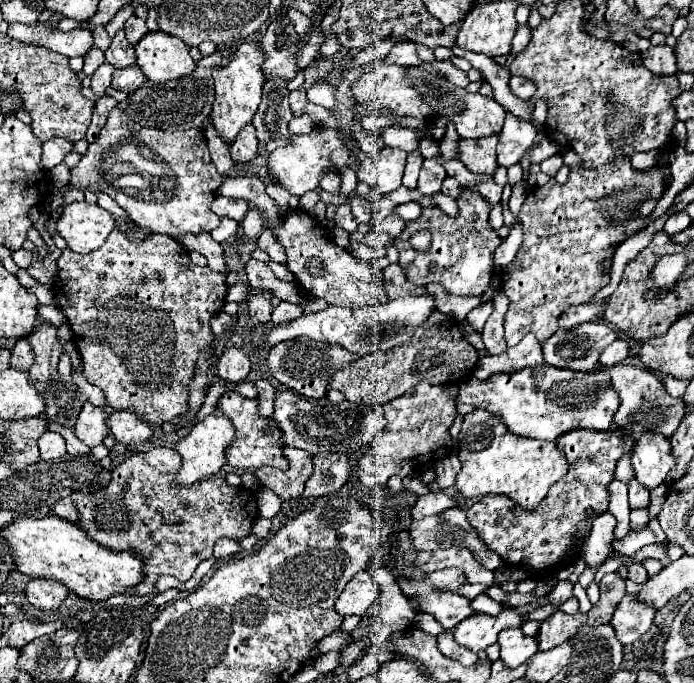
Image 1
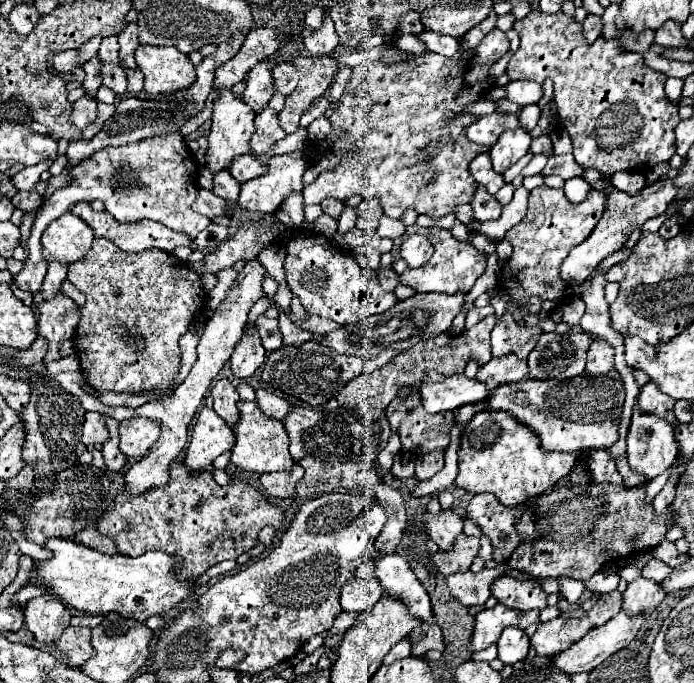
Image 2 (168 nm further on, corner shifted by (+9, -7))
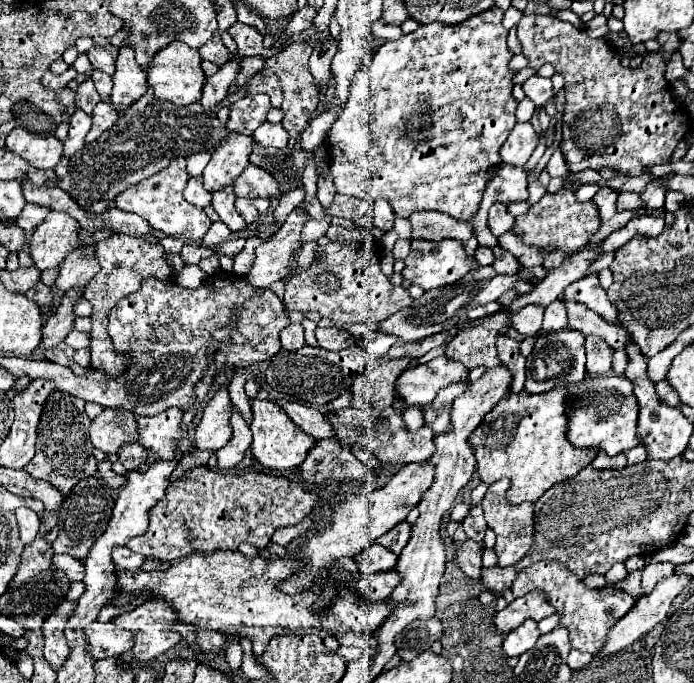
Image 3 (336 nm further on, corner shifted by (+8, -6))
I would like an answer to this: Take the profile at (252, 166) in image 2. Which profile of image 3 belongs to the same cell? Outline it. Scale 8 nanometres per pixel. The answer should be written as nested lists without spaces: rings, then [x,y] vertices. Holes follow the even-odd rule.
[[[249,164],[233,182],[235,194],[237,196],[263,196],[263,198],[273,198],[279,194],[277,180],[273,178],[271,172]]]

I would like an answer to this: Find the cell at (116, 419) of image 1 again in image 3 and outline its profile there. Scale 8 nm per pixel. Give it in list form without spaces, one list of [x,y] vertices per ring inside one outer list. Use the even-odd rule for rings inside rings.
[[[169,408],[157,416],[137,416],[137,442],[159,458],[173,458],[173,446],[181,442],[181,454],[191,452],[187,432],[181,434],[181,410]]]

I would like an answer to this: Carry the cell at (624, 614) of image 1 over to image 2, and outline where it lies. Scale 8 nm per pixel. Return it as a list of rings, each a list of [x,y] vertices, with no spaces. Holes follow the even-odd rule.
[[[638,577],[628,583],[628,589],[622,593],[624,597],[624,611],[630,615],[650,615],[666,597],[666,591],[660,587],[658,581]]]

